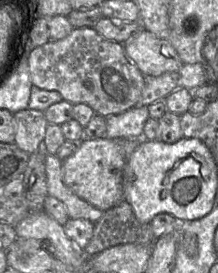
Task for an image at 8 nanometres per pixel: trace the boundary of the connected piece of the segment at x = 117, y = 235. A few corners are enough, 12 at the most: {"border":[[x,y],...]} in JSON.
{"border":[[123,200],[94,223],[87,257],[121,244],[153,245],[150,223]]}

